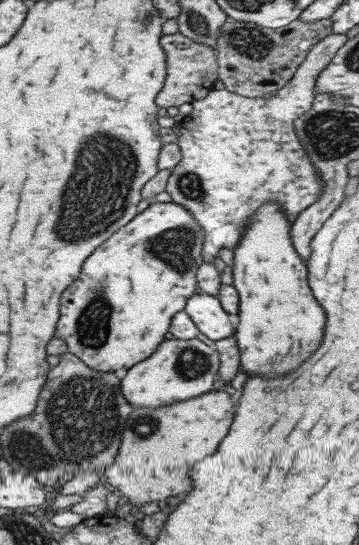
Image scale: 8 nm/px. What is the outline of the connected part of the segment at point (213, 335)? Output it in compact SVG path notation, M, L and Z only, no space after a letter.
M193 293L185 302L184 311L195 323L198 332L209 340L229 338L234 334L234 318L222 308L217 297Z

